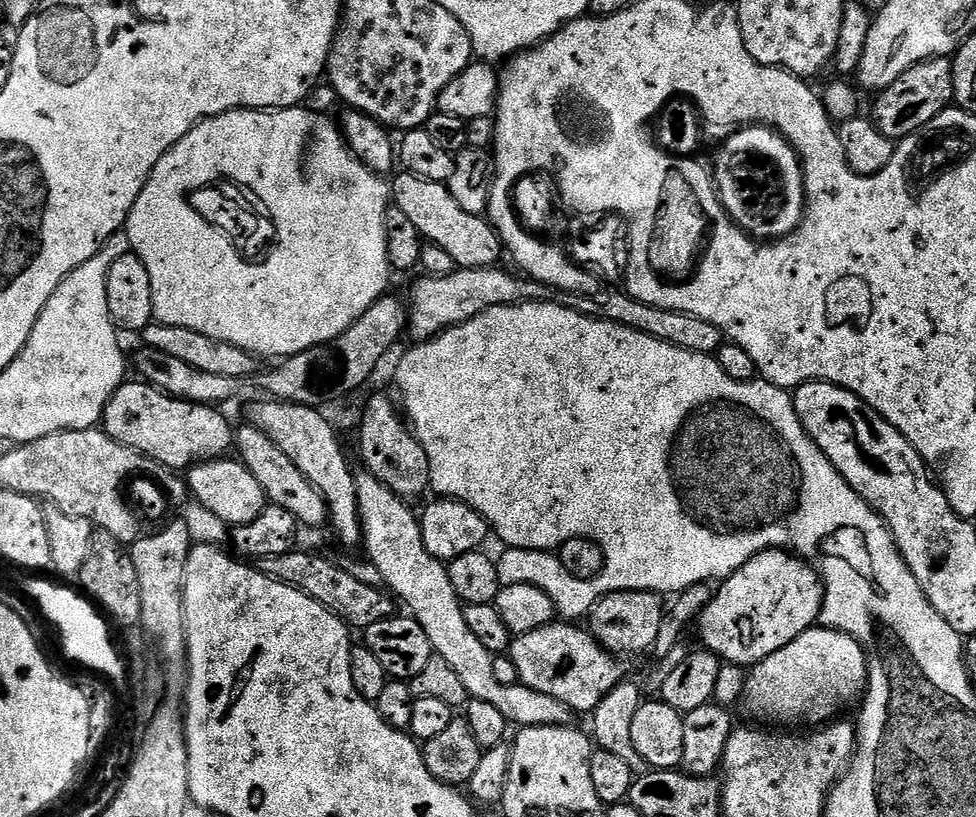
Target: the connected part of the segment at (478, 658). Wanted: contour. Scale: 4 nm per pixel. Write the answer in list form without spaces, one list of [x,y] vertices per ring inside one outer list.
[[[367,470],[357,475],[356,485],[362,548],[363,551],[368,551],[365,552],[367,559],[378,566],[378,570],[382,570],[387,591],[399,603],[401,600],[408,607],[405,609],[420,623],[422,630],[426,630],[426,638],[430,638],[433,653],[446,658],[446,662],[454,666],[469,697],[490,702],[490,706],[497,707],[512,726],[533,728],[555,724],[571,725],[574,713],[562,702],[558,702],[558,698],[550,698],[550,694],[538,694],[522,683],[502,686],[502,682],[498,682],[498,678],[494,676],[494,654],[486,650],[482,642],[478,642],[478,637],[466,624],[464,604],[458,598],[454,585],[450,583],[447,563],[434,558],[434,554],[426,550],[420,521],[417,513],[408,509],[411,508],[409,501],[398,498],[394,490],[387,488]]]

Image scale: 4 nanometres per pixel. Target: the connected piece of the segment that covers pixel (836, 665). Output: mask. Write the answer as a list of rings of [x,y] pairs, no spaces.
[[[813,626],[794,638],[782,650],[770,654],[765,660],[751,665],[747,673],[742,707],[753,716],[753,721],[764,726],[823,726],[844,714],[851,704],[859,705],[868,690],[868,653],[863,644],[837,628]]]

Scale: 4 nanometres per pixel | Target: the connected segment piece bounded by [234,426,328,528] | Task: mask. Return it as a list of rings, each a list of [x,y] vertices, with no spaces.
[[[251,426],[237,427],[234,432],[234,448],[238,453],[238,459],[241,464],[246,465],[250,474],[258,478],[258,486],[262,486],[264,495],[269,505],[290,510],[294,518],[301,525],[309,524],[310,527],[316,528],[320,523],[328,520],[328,503],[324,501],[324,495],[304,477],[302,470],[270,442],[270,438],[262,430]]]

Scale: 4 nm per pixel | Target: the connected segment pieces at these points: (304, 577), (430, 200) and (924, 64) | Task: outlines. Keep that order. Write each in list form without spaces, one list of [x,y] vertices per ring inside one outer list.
[[[293,550],[269,560],[261,560],[258,564],[259,571],[265,572],[272,580],[281,580],[292,588],[307,592],[309,596],[313,596],[319,604],[329,608],[335,616],[339,616],[353,629],[369,628],[374,626],[374,622],[382,622],[382,618],[393,615],[394,600],[387,591],[374,586],[366,586],[366,582],[358,582],[358,578],[354,578],[346,570],[339,568],[335,559],[327,560],[324,556],[315,556],[312,552],[300,551]]]
[[[401,171],[400,177],[390,184],[390,196],[394,207],[405,212],[418,226],[425,241],[450,254],[454,258],[457,268],[494,268],[505,259],[506,249],[504,241],[484,216],[469,214],[458,206],[454,194],[450,194],[447,184],[430,182],[421,176],[414,176],[410,172]]]
[[[935,56],[932,60],[924,60],[918,66],[906,70],[898,82],[883,89],[876,100],[876,109],[870,112],[878,130],[886,134],[886,138],[897,142],[906,140],[910,134],[922,130],[938,114],[942,114],[953,103],[952,95],[952,62],[949,57]]]

